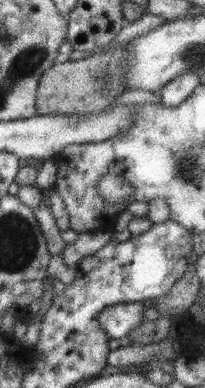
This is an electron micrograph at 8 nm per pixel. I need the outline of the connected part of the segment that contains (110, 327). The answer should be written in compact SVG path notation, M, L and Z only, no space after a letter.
M125 302L115 305L105 306L96 317L99 327L109 336L109 338L122 338L127 336L131 328L137 327L140 321L144 321L141 318L141 314L145 306L148 304L141 302Z

